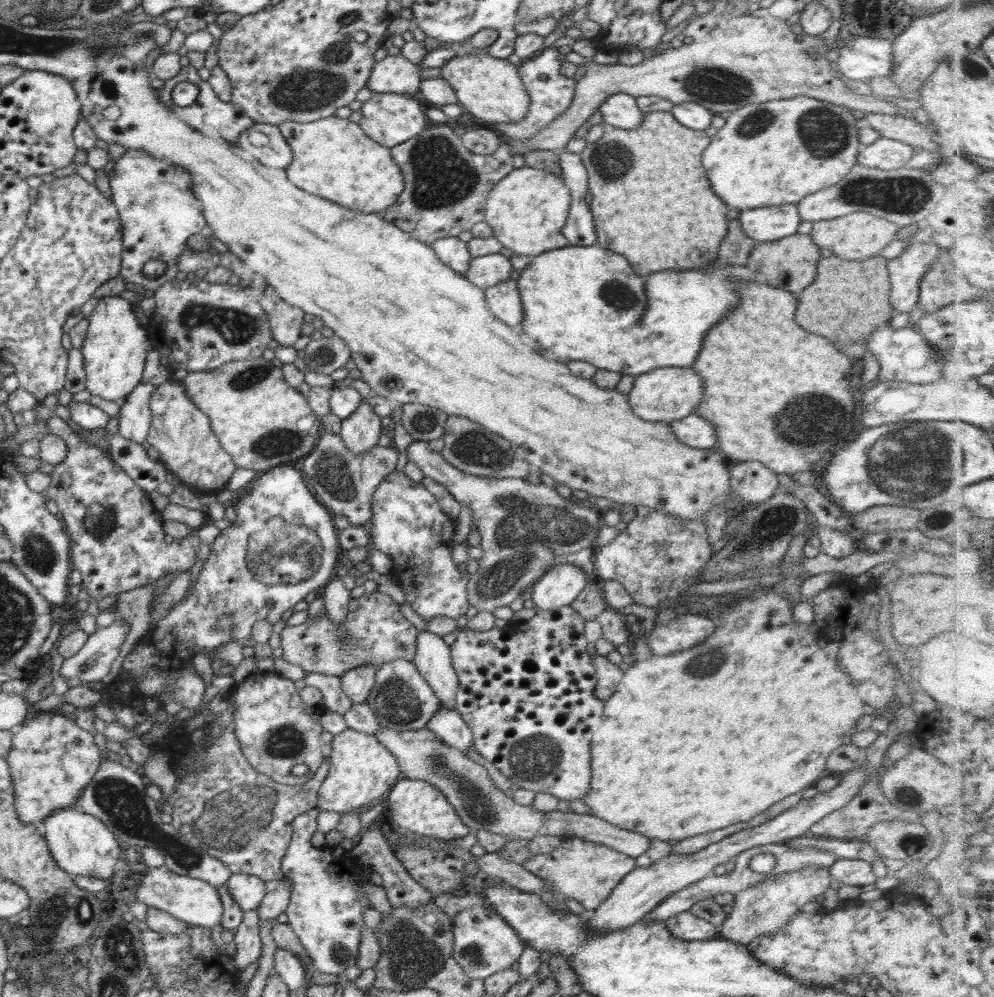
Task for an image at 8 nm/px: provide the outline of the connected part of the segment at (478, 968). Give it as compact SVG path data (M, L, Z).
M473 905L453 916L453 957L473 979L485 980L491 974L510 969L527 946L515 930L487 905Z

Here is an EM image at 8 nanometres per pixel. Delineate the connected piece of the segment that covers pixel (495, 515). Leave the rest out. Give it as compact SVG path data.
M415 440L407 450L408 460L414 462L425 477L443 484L460 504L468 504L472 510L472 523L480 533L480 544L483 550L478 560L478 570L469 576L467 584L468 605L478 611L490 612L501 607L510 607L523 590L533 586L543 574L554 565L554 559L562 554L572 554L584 548L595 549L599 529L603 525L602 513L594 510L591 501L580 503L562 497L556 489L544 483L529 483L523 478L494 478L468 474L448 464L441 452L429 447L429 441Z

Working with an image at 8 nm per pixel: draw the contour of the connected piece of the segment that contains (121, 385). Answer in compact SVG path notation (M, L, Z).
M113 295L100 298L96 308L86 317L89 327L81 353L85 389L92 396L122 403L140 383L146 354L153 347L153 342L149 340L149 330L138 323L132 308L132 302Z

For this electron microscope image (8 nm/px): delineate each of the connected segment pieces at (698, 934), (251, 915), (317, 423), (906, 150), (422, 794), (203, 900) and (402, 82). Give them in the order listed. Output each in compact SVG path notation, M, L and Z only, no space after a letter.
M690 911L675 914L663 922L668 930L683 941L699 941L719 937L720 925L696 917Z
M257 908L243 912L241 923L233 934L236 943L236 953L233 963L236 968L244 970L259 959L261 940L259 929L259 914Z
M262 356L228 362L211 371L188 372L181 382L192 403L210 419L212 432L221 447L233 458L237 468L267 471L273 466L300 460L314 448L323 432L321 419L313 413L305 397L284 381L282 368Z
M881 137L860 151L858 163L868 168L896 170L905 167L913 154L914 150L908 144Z
M400 778L385 795L384 807L389 809L390 820L400 831L434 837L442 841L462 838L472 832L460 820L444 794L423 780Z
M166 865L158 868L147 867L140 882L140 888L135 892L137 901L144 902L171 914L174 918L189 925L214 928L221 925L223 904L218 890L209 883L198 878L189 878L172 872Z
M391 51L380 61L375 61L367 86L373 93L396 93L418 96L420 68L404 58L398 51Z

